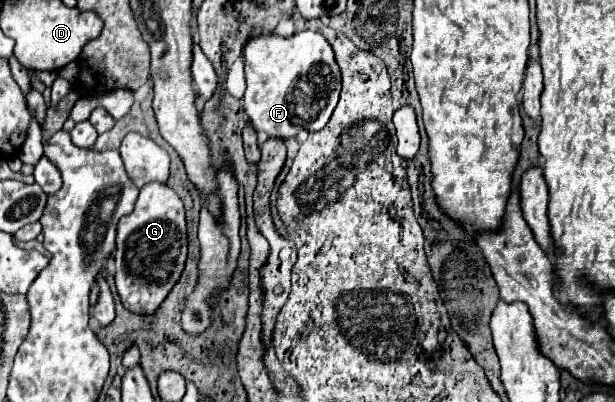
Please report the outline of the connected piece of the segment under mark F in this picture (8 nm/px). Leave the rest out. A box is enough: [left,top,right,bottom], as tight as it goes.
[243,31,341,137]

